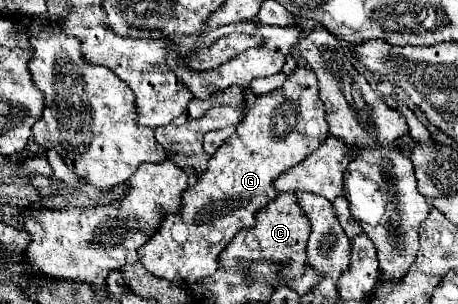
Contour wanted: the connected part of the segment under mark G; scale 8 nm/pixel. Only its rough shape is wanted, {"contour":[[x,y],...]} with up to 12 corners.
{"contour":[[297,67],[251,101],[157,235],[151,275],[183,287],[327,135]]}

